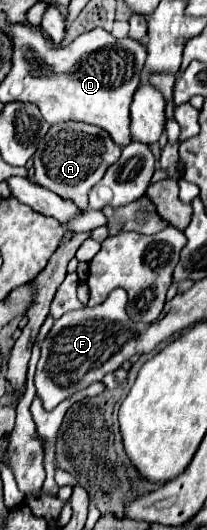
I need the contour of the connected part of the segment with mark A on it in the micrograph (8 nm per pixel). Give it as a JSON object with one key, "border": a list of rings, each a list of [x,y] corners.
{"border":[[[61,122],[51,126],[39,142],[37,152],[33,154],[35,176],[31,180],[61,198],[75,202],[79,210],[87,210],[89,190],[103,178],[107,168],[119,160],[119,156],[121,148],[111,142],[111,136],[105,130],[81,122]]]}

